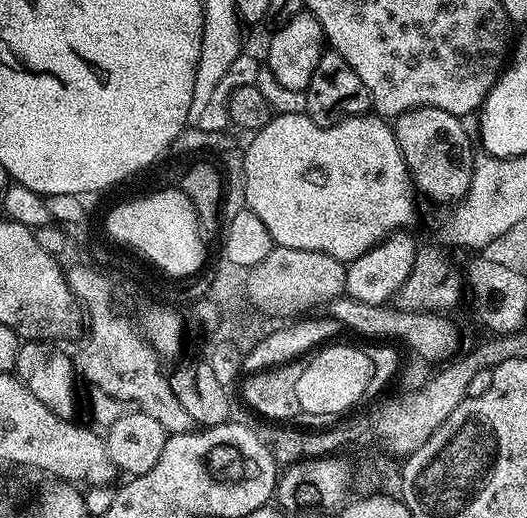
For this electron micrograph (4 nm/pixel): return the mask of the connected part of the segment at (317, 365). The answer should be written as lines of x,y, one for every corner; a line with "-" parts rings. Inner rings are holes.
341,342
319,347
306,360
304,372
297,382
298,400
304,416
342,416
355,407
353,406
354,403
361,402
367,388
372,386
373,382
368,378
369,371
371,370
370,361
364,348
362,346
350,347
349,344

